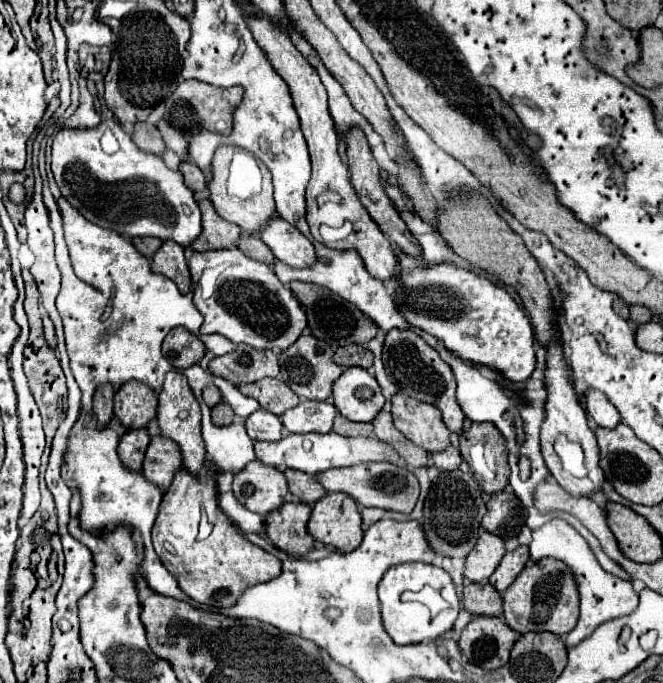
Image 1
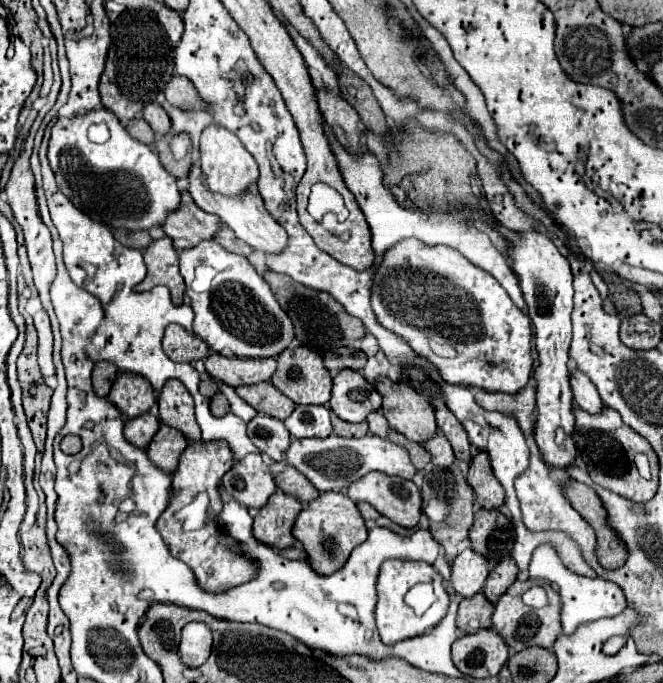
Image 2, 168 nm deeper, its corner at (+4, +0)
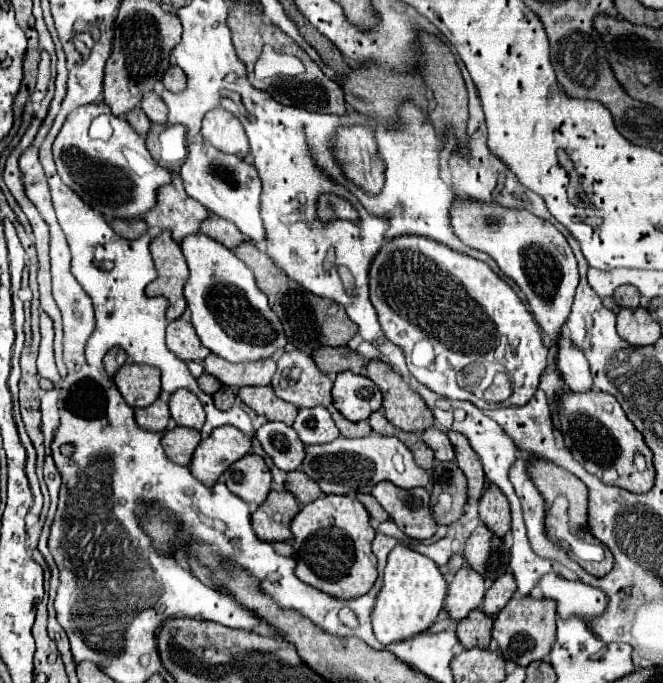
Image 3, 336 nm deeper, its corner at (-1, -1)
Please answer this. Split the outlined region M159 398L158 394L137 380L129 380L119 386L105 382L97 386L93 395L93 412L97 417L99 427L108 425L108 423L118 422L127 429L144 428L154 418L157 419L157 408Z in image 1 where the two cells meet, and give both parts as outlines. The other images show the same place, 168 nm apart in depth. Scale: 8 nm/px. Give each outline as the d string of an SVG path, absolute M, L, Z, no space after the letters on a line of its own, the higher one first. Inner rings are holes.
M129 380L125 384L117 386L113 398L113 413L114 420L126 427L127 429L144 428L154 418L157 419L157 408L159 398L158 394L144 384L137 380Z
M105 382L97 386L93 395L93 412L97 417L99 427L114 422L113 398L116 386Z

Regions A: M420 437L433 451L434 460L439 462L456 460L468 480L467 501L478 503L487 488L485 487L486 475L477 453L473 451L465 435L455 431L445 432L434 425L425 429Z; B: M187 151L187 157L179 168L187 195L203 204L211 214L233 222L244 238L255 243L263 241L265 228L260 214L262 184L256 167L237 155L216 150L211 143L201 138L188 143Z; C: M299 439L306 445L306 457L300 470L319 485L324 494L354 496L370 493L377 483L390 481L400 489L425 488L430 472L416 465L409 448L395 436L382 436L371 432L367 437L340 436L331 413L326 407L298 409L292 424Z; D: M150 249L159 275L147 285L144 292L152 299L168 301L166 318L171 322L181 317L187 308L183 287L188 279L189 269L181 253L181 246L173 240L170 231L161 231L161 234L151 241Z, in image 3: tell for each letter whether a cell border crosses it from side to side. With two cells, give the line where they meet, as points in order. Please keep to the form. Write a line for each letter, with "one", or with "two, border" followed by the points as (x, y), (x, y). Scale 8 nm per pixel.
A: two, border (447, 432), (446, 435), (453, 449), (455, 459)
B: one
C: two, border (339, 435), (329, 442), (308, 444), (306, 446)
D: one

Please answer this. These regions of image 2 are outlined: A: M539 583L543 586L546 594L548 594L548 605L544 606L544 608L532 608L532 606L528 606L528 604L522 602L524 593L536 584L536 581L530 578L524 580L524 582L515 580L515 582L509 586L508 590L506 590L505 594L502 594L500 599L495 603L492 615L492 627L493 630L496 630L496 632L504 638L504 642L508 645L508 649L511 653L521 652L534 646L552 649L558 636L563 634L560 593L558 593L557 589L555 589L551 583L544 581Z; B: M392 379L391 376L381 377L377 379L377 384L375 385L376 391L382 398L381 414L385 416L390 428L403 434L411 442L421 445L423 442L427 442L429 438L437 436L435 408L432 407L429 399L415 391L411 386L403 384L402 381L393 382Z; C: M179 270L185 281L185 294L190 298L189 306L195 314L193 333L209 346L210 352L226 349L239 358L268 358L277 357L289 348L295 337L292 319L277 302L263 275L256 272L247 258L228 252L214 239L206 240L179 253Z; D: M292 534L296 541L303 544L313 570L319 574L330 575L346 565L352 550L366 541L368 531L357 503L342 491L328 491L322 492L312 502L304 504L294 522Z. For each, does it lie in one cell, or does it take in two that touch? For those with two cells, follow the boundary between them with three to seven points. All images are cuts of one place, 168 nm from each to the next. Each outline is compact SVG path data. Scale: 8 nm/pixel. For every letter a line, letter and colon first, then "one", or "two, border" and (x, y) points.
A: one
B: one
C: one
D: one

